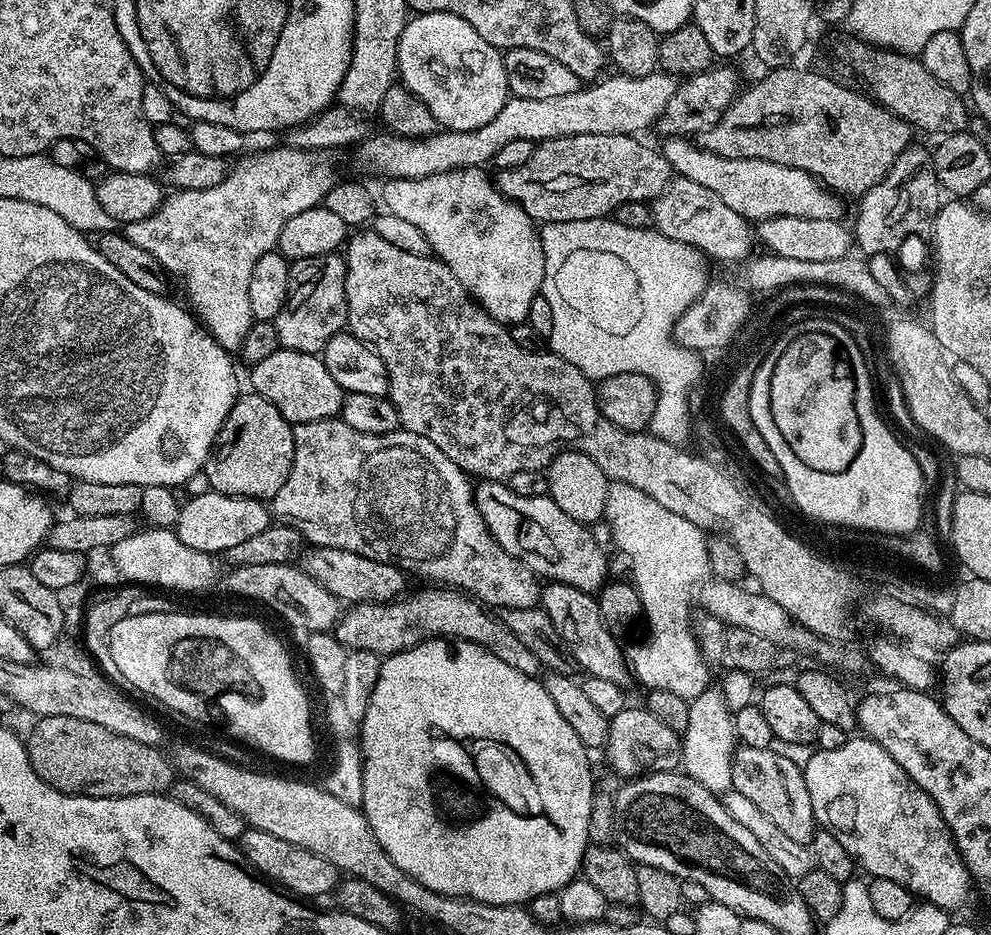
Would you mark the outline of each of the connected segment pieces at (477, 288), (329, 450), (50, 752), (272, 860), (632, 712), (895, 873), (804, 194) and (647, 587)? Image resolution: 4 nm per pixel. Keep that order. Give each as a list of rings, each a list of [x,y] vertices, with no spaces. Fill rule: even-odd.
[[[455,168],[449,172],[442,174],[430,174],[426,178],[414,178],[413,180],[389,180],[385,179],[384,184],[384,200],[382,196],[382,204],[387,211],[398,214],[398,218],[404,219],[405,222],[414,222],[418,226],[418,230],[422,230],[422,234],[426,234],[426,240],[429,247],[436,253],[437,259],[441,260],[454,274],[454,278],[458,278],[458,282],[462,282],[462,286],[469,292],[480,307],[485,308],[499,324],[511,326],[513,324],[522,324],[527,321],[530,314],[530,302],[534,302],[534,298],[541,295],[544,286],[544,251],[542,250],[542,242],[540,241],[540,233],[538,231],[537,221],[529,218],[526,210],[522,210],[522,206],[518,206],[513,200],[507,200],[500,193],[500,189],[480,168]]]
[[[339,418],[297,424],[292,433],[296,447],[294,466],[286,486],[272,497],[270,512],[279,523],[302,533],[309,545],[341,548],[378,562],[396,564],[405,573],[417,572],[428,582],[463,590],[496,610],[539,605],[541,577],[502,550],[478,510],[473,481],[430,438],[403,430],[371,436],[346,426]]]
[[[39,717],[32,728],[32,733],[26,736],[28,761],[30,766],[50,786],[71,796],[159,796],[171,789],[178,773],[173,761],[168,760],[159,752],[156,744],[143,744],[134,738],[126,738],[108,730],[104,725],[98,725],[81,718],[70,717]]]
[[[245,827],[244,835],[238,841],[238,847],[261,877],[275,882],[281,889],[287,890],[296,898],[324,896],[327,892],[328,895],[335,893],[336,886],[342,879],[341,873],[330,862],[326,862],[326,858],[310,850],[302,850],[302,846],[294,846],[294,842],[274,838],[274,834],[266,834],[266,830]]]
[[[629,706],[608,721],[606,753],[611,771],[621,778],[635,778],[653,772],[674,772],[681,767],[681,735],[666,726],[644,706]]]
[[[863,734],[853,735],[842,746],[838,746],[838,750],[816,750],[813,753],[808,761],[803,761],[802,767],[806,778],[806,791],[810,794],[810,806],[814,810],[817,825],[823,831],[834,834],[834,838],[838,838],[838,842],[842,842],[842,846],[846,846],[846,850],[852,855],[857,865],[863,871],[865,868],[869,872],[867,874],[869,877],[890,878],[890,882],[898,882],[898,886],[906,886],[906,890],[910,890],[913,897],[923,898],[927,903],[943,908],[949,914],[955,913],[955,908],[962,907],[967,902],[972,888],[974,889],[974,881],[964,864],[964,860],[960,857],[959,850],[956,848],[952,831],[946,826],[946,822],[942,818],[938,806],[930,798],[930,794],[926,794],[926,790],[919,788],[908,777],[906,770],[902,770],[902,766],[898,766],[898,762],[894,762],[894,758],[890,758],[890,754],[886,754],[886,750],[882,750],[882,746],[878,746],[878,742],[869,740]]]
[[[669,136],[663,143],[662,155],[666,158],[666,162],[670,162],[676,176],[690,178],[694,182],[706,186],[706,190],[718,194],[718,198],[722,198],[722,202],[726,202],[726,206],[730,206],[730,210],[738,210],[738,214],[742,214],[750,222],[769,220],[779,216],[839,220],[845,215],[843,213],[845,201],[835,192],[831,192],[822,181],[817,180],[815,176],[806,174],[806,170],[801,168],[782,166],[778,162],[758,158],[722,158],[718,154],[707,152],[705,148],[701,148],[695,139],[682,136]]]
[[[617,482],[608,485],[604,520],[612,528],[614,544],[624,551],[630,562],[632,570],[630,578],[638,590],[639,601],[642,602],[644,612],[642,618],[644,627],[646,626],[646,636],[642,644],[628,646],[625,651],[629,673],[646,690],[668,690],[686,701],[694,701],[701,696],[702,692],[711,687],[710,668],[704,663],[698,648],[696,642],[698,638],[694,631],[692,616],[684,610],[678,610],[678,602],[671,596],[686,591],[691,584],[699,585],[709,575],[708,540],[705,529],[694,526],[694,522],[686,522],[686,518],[678,518],[678,514],[670,514],[666,506],[658,506],[658,502],[642,494],[642,490]]]

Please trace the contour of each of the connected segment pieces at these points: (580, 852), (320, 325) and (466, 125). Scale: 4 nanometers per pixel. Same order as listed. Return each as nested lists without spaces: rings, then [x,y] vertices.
[[[455,638],[423,640],[410,650],[383,657],[374,694],[370,694],[370,706],[358,728],[358,743],[364,757],[362,811],[374,838],[378,838],[382,850],[390,854],[390,860],[398,866],[398,870],[443,896],[465,896],[468,900],[494,906],[524,906],[542,894],[559,893],[560,889],[577,879],[584,863],[584,852],[590,847],[588,827],[594,771],[588,765],[589,749],[584,747],[578,734],[574,734],[566,718],[558,714],[558,706],[554,706],[550,694],[546,694],[543,683],[537,677],[522,674],[522,670],[514,670],[514,666],[506,666],[502,658],[474,642]]]
[[[339,251],[319,260],[298,260],[291,265],[292,288],[288,303],[275,318],[280,347],[299,352],[323,353],[330,338],[345,331],[348,322],[346,302],[346,262]]]
[[[422,12],[409,19],[398,42],[396,67],[403,87],[428,107],[441,129],[449,132],[478,130],[478,126],[486,126],[510,98],[501,49],[486,42],[470,22],[449,12]]]

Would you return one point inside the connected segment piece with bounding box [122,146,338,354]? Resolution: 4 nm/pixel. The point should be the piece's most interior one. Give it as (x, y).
(211, 238)

